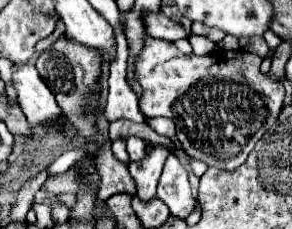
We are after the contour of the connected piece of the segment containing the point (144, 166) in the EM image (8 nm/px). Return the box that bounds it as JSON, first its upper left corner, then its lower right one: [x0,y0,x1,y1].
[130,141,170,201]

